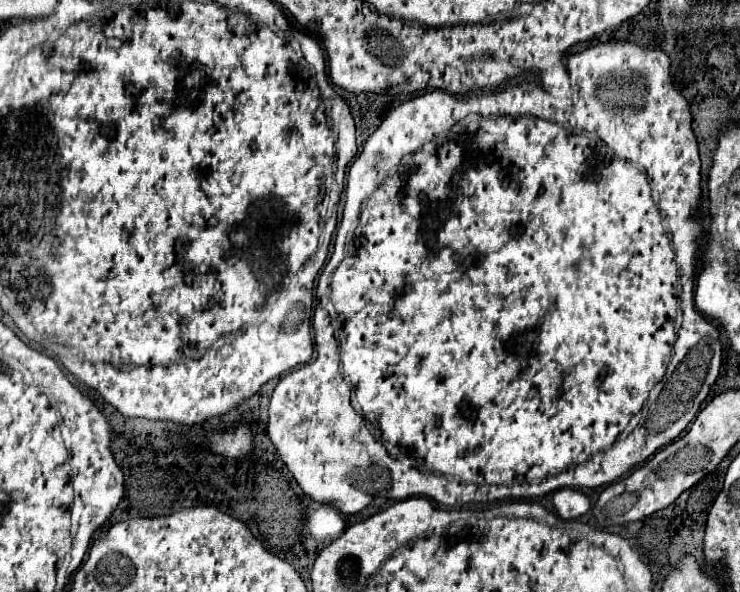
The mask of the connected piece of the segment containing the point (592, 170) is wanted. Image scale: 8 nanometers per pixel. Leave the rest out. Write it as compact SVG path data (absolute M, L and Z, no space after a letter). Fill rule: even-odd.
M600 43L600 45L588 47L586 51L580 51L580 53L572 55L572 57L568 59L568 79L570 79L570 85L572 85L572 95L564 95L564 97L554 97L554 95L550 95L548 91L544 91L540 85L528 83L528 81L522 81L522 83L510 85L510 87L502 87L504 91L500 91L500 93L480 93L480 95L468 95L468 97L464 95L464 97L458 97L458 95L450 95L450 93L444 93L444 91L432 91L432 93L420 95L420 97L410 99L410 101L402 103L400 107L396 107L396 109L382 121L382 125L370 135L370 139L368 139L366 145L364 145L364 151L362 151L362 153L358 155L358 159L352 163L350 171L348 171L346 205L344 205L342 221L340 221L340 225L336 231L334 253L332 253L328 265L324 266L323 272L319 277L318 287L316 287L318 305L316 305L314 319L312 319L314 339L316 339L316 359L314 359L312 363L308 363L308 365L302 365L302 367L294 369L292 373L280 377L280 381L278 381L274 393L272 393L272 399L270 399L270 407L268 407L268 427L266 427L268 437L270 437L270 441L276 445L276 451L278 451L278 455L280 455L282 463L290 469L290 473L294 475L294 479L298 481L298 485L302 487L304 495L308 495L310 499L314 499L314 501L318 501L318 503L332 505L332 507L336 507L342 515L354 515L354 513L362 511L364 507L368 507L376 497L400 501L400 499L406 499L406 497L410 497L410 495L422 495L422 497L434 499L440 506L456 508L461 504L467 505L473 502L490 503L502 499L542 497L542 495L546 495L546 491L552 493L552 491L558 491L558 489L562 489L562 487L572 487L572 489L586 487L586 489L594 489L594 487L600 487L600 485L610 485L610 483L618 481L620 477L624 477L630 469L642 465L642 463L644 463L650 455L654 455L660 447L664 447L664 445L668 445L670 441L674 441L676 437L680 437L680 433L690 425L690 421L694 421L694 417L696 417L696 413L700 411L702 403L706 401L706 397L708 397L714 381L718 379L720 365L722 365L722 341L720 341L720 327L718 327L716 323L710 323L710 321L694 307L694 271L696 271L700 241L704 239L706 231L702 229L700 213L698 213L698 203L700 203L700 197L702 197L702 189L700 189L700 181L702 181L700 175L701 161L700 153L698 153L698 141L696 141L696 135L694 135L694 131L692 131L690 105L688 105L688 101L680 95L680 91L672 85L670 59L666 57L666 53L662 53L660 49L646 49L646 47L640 47L640 45L634 45L634 43ZM630 161L632 161L636 167L642 167L642 169L646 171L646 175L650 177L649 182L654 183L656 190L648 183L646 175L644 175L640 169L634 169L634 165L630 165ZM652 190L655 192L658 191L660 211L662 211L662 213L658 213L658 205L656 205L654 199L652 199ZM662 215L664 215L664 219L666 219L668 225L670 225L670 231L672 231L672 237L674 237L674 245L682 245L682 315L684 315L684 321L682 321L682 327L680 327L680 333L678 333L678 341L676 341L676 329L674 329L674 317L676 317L676 311L678 311L678 265L676 265L676 261L674 261L674 247L672 247L672 241L670 241L670 237L668 237L668 229L666 229L666 223L662 221ZM353 394L355 395L354 397L358 399L357 402L360 403L360 407L362 407L361 414L356 413L354 407L350 405ZM648 411L650 411L650 413L656 413L656 433L650 433L650 431L646 429L646 425L641 421L646 420ZM636 413L641 413L640 425L626 438L620 439L618 435L620 436L626 429L630 423L630 419L632 419ZM370 431L372 431L382 443L402 447L404 451L408 451L408 453L412 455L413 459L412 457L402 457L402 463L400 463L400 455L388 453L388 449L386 449L380 441L376 441L376 439L370 435Z

